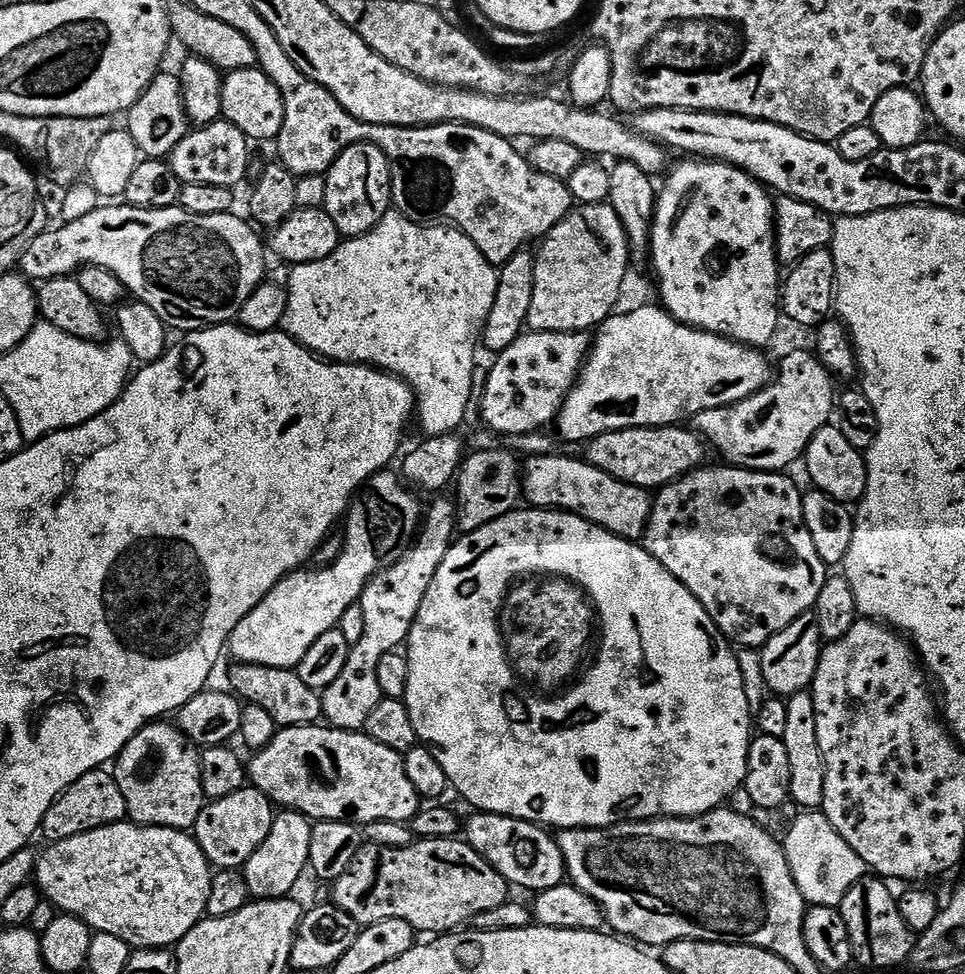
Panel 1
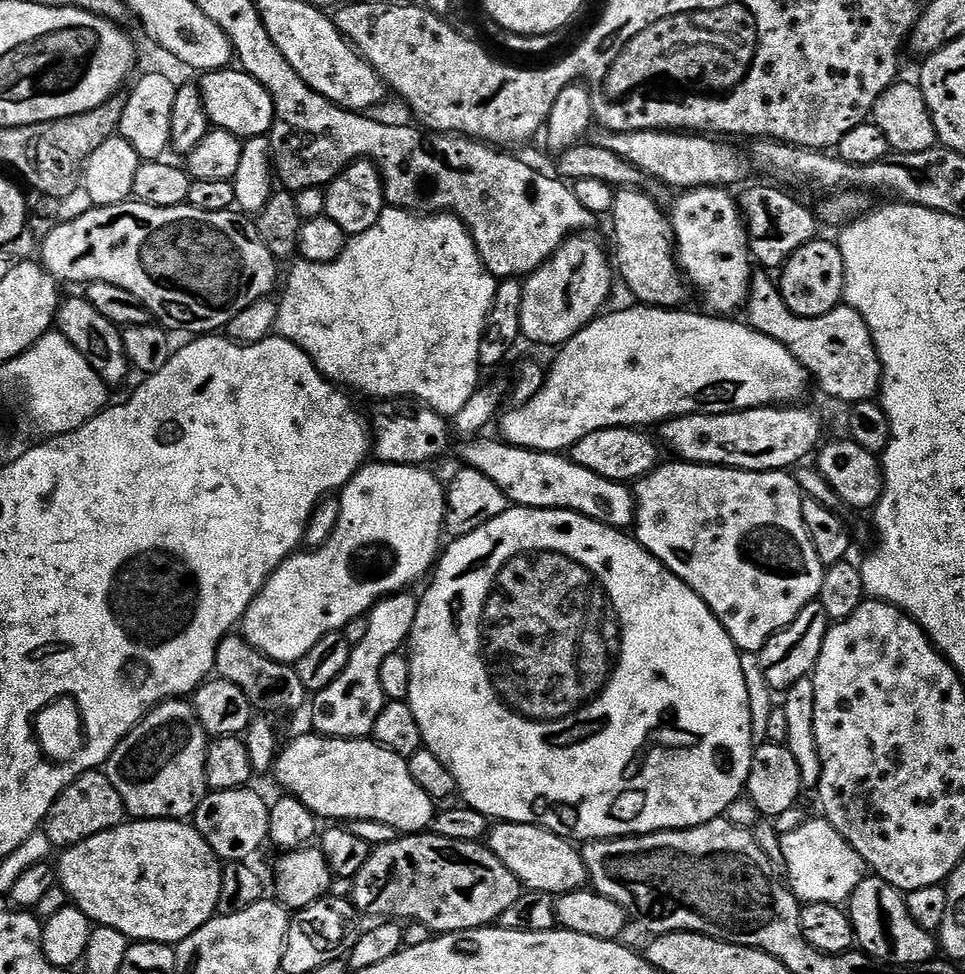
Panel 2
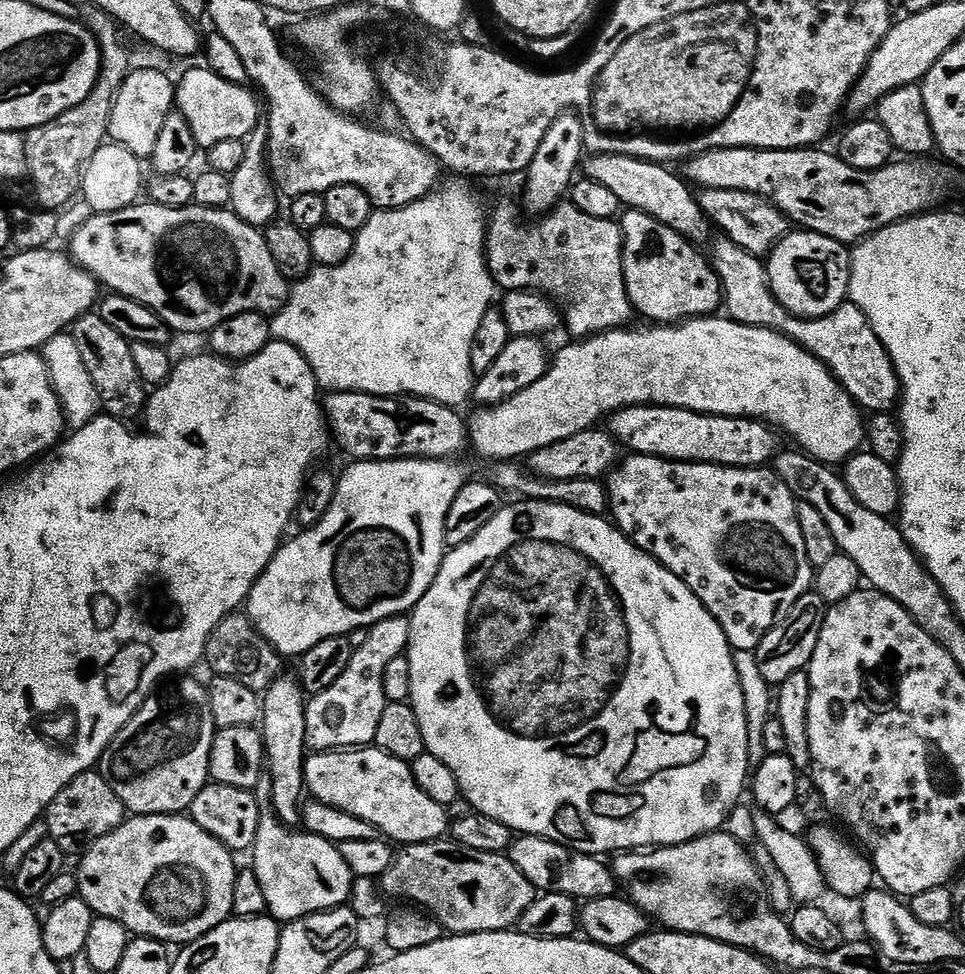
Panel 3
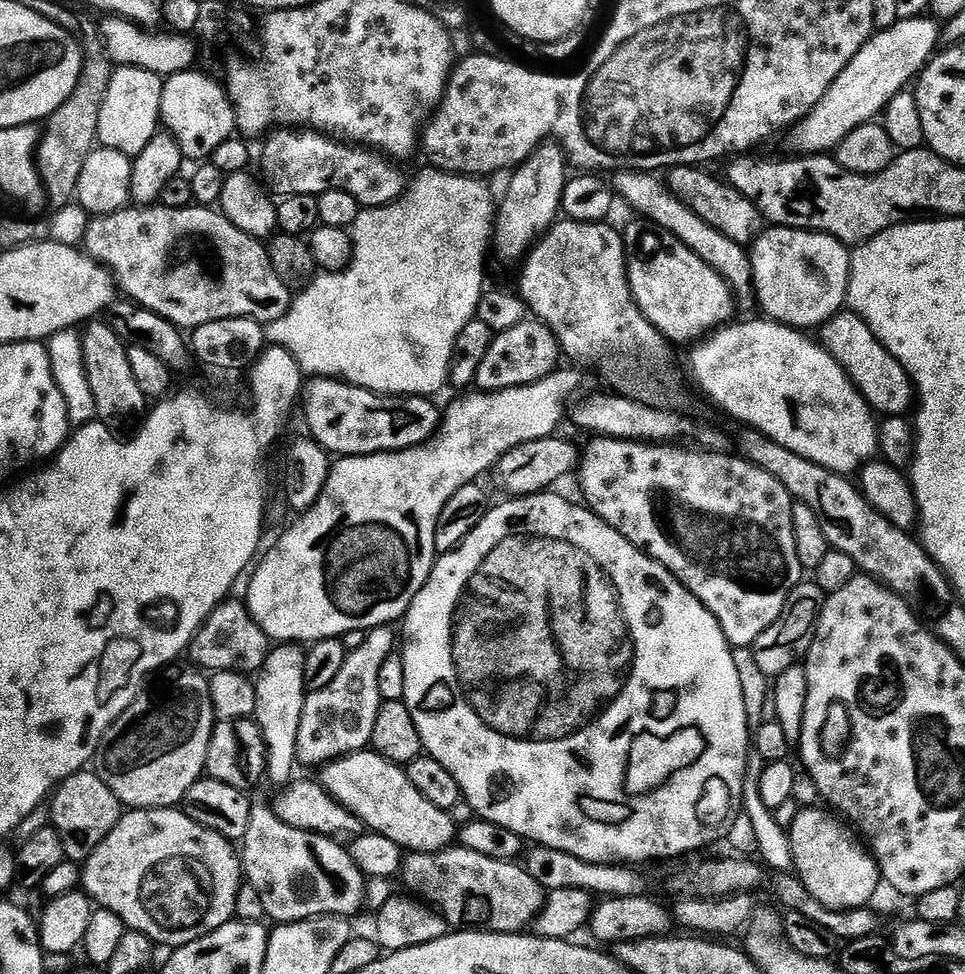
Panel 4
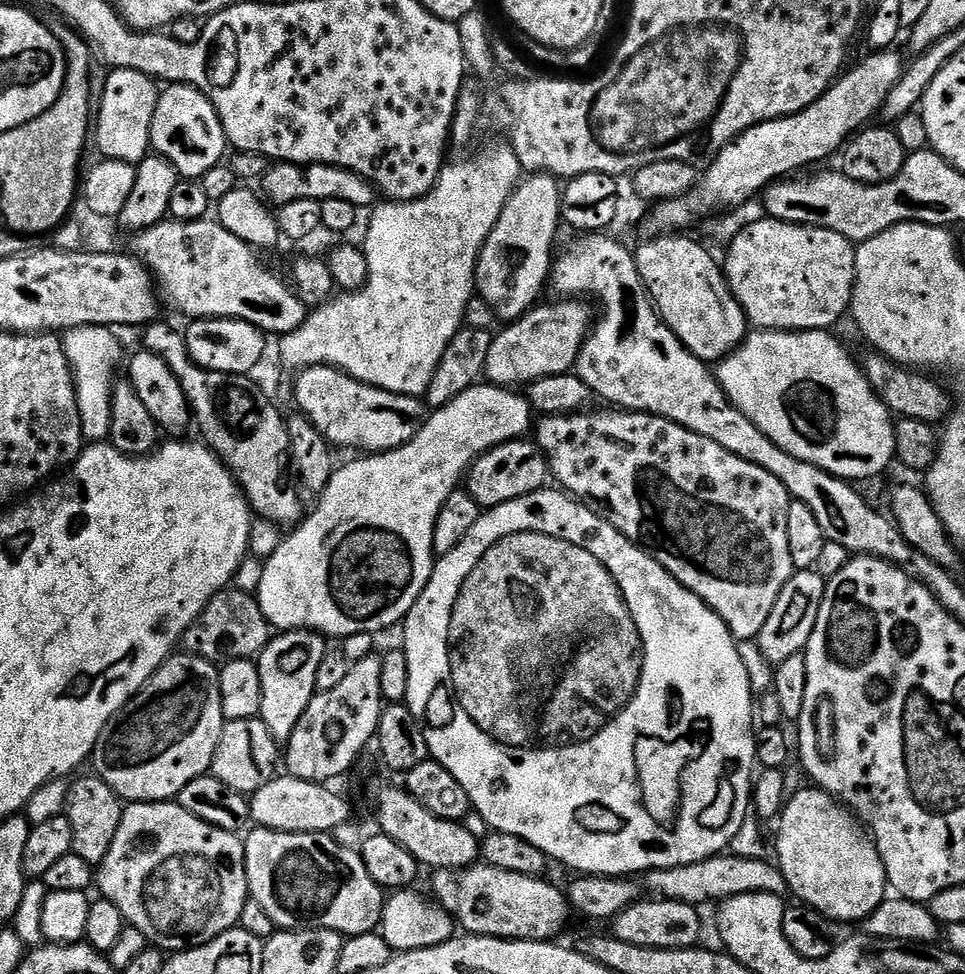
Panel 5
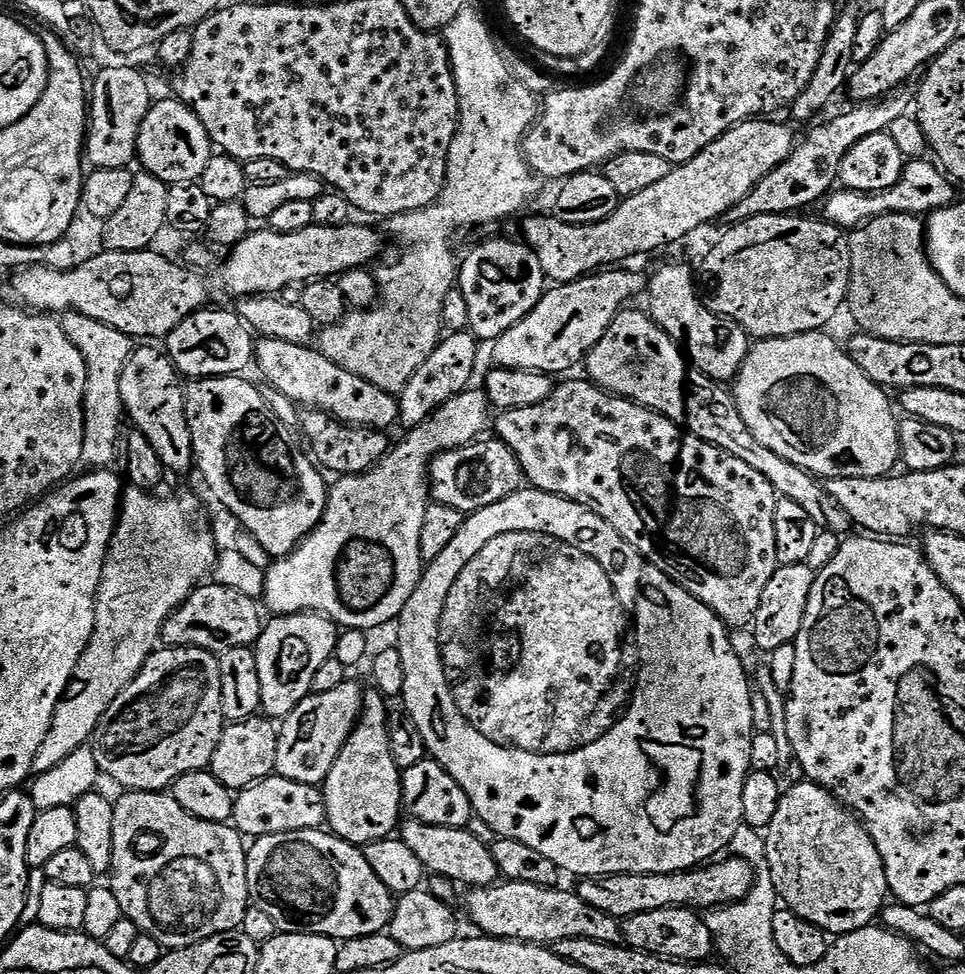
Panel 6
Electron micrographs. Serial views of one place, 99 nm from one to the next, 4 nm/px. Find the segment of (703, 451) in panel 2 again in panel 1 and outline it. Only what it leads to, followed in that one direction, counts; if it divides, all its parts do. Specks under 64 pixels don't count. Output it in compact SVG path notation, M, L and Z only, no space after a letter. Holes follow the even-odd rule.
M809 350L809 352L792 352L788 357L785 358L784 361L780 364L780 369L775 369L774 375L769 379L768 385L764 387L762 390L758 390L755 394L753 394L750 398L746 398L742 402L738 402L737 404L731 404L730 406L722 406L721 408L715 408L714 410L706 410L702 415L695 417L694 420L694 428L697 433L709 445L712 444L717 448L718 451L721 452L722 455L725 456L727 463L729 465L738 467L738 468L748 468L752 472L779 472L783 473L785 470L788 470L788 467L791 466L792 463L795 462L796 459L803 457L808 450L808 443L812 441L814 438L814 434L818 434L818 430L822 430L823 428L829 427L830 421L828 420L832 416L834 416L834 409L838 404L838 391L836 392L836 388L832 385L832 380L834 381L833 373L828 371L828 368L825 364L823 364L819 358L819 355L815 351Z

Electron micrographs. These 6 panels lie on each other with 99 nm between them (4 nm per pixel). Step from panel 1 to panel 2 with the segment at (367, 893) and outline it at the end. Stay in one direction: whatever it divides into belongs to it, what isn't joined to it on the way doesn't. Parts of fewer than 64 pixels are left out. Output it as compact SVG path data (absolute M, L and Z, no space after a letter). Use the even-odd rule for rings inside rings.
M404 834L394 842L373 847L372 853L368 855L366 866L362 866L362 870L358 870L358 874L352 877L350 887L352 887L352 893L350 893L352 905L356 907L357 913L361 917L380 916L376 918L391 918L396 922L412 921L426 926L433 934L470 932L474 928L486 928L495 925L500 916L506 914L506 910L510 910L510 906L514 906L514 902L518 902L518 898L522 894L520 879L514 874L510 874L510 870L506 870L506 866L502 866L500 859L483 843L458 842L435 834Z

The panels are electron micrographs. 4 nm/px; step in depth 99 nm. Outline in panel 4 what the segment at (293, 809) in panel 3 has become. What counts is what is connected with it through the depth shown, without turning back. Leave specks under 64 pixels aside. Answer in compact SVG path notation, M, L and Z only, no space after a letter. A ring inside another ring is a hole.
M277 643L269 651L266 662L260 667L254 680L256 686L256 714L254 719L262 730L264 741L268 747L266 776L269 781L272 779L276 786L287 785L293 779L292 771L298 768L296 758L298 726L302 726L302 710L310 691L306 682L307 661L307 651L299 643Z

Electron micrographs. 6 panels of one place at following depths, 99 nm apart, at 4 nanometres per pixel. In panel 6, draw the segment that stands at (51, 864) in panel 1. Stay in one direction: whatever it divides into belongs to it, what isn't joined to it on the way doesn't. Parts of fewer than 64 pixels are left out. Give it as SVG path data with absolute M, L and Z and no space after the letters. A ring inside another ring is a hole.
M128 790L120 795L124 796L115 797L114 800L114 818L112 819L114 842L112 843L112 863L110 865L110 877L112 876L110 887L114 898L118 898L118 906L122 906L127 920L134 922L140 932L150 932L154 938L158 938L158 942L165 950L188 948L190 945L202 942L206 938L214 938L218 934L237 931L243 925L244 915L250 907L250 900L248 900L248 892L250 896L248 854L245 837L241 836L231 823L206 822L202 818L182 810L182 806L178 806L178 802L167 791L133 792Z

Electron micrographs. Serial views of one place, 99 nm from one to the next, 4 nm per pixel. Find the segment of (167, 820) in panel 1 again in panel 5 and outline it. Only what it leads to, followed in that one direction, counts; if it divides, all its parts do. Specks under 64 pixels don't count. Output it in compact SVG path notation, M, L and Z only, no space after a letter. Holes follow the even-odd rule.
M174 654L174 668L174 682L166 682L162 690L150 690L150 694L138 702L131 700L110 718L110 722L106 722L92 751L90 764L96 767L93 768L95 775L107 782L121 801L141 804L175 801L187 784L211 769L226 723L220 697L220 673L213 661L191 654Z

